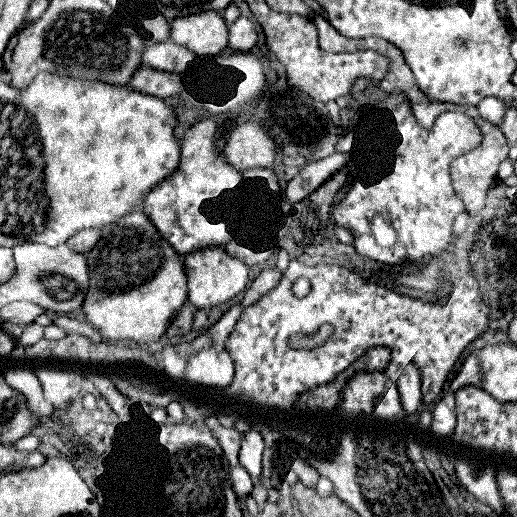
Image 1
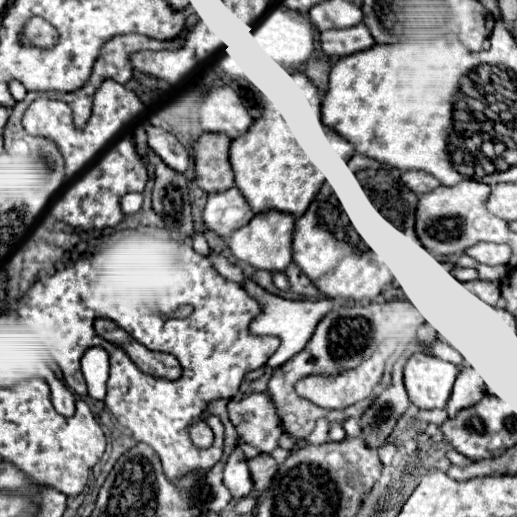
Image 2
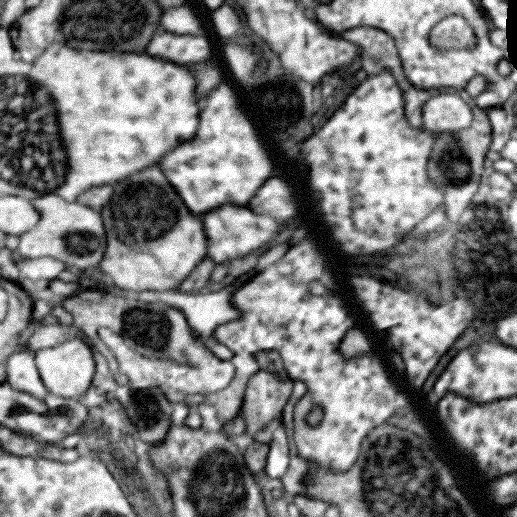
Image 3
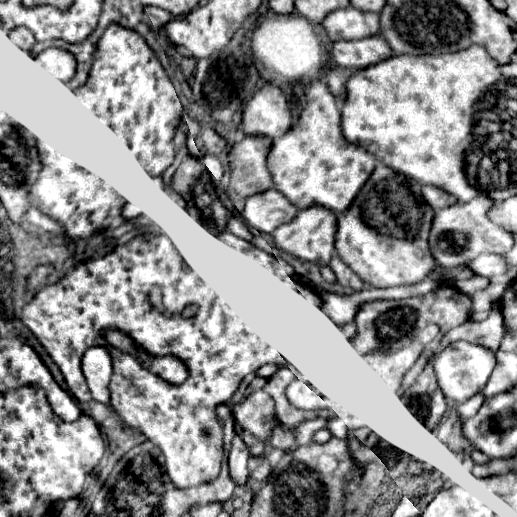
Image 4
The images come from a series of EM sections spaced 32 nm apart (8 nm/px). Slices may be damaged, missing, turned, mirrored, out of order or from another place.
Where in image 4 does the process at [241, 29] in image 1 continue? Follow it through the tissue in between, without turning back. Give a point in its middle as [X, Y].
[280, 0]

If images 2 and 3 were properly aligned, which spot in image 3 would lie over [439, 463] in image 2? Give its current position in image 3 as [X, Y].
[85, 447]

